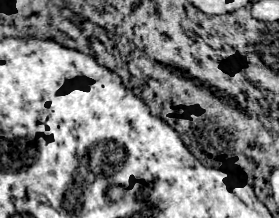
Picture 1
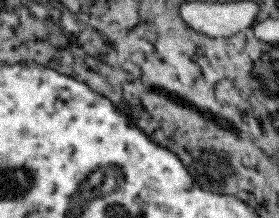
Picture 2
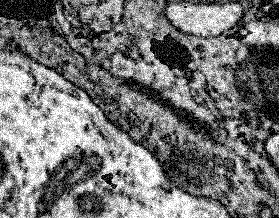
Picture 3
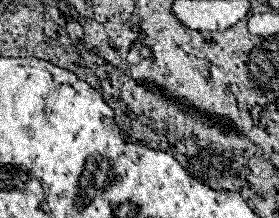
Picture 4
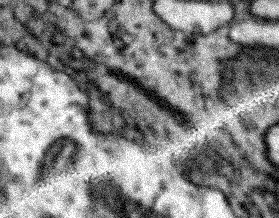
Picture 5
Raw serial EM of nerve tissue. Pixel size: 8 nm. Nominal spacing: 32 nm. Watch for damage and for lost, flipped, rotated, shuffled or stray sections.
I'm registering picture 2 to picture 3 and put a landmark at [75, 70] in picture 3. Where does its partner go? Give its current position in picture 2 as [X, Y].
[97, 79]

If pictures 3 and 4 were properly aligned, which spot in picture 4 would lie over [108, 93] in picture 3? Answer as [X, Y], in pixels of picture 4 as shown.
[125, 94]

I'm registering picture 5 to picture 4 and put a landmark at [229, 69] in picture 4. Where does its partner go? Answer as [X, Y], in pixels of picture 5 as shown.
[203, 74]

